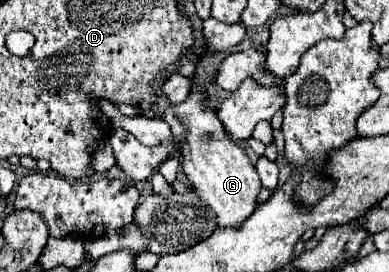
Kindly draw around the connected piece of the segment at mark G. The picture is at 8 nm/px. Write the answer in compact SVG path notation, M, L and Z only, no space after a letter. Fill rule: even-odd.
M191 90L189 98L183 104L169 106L163 114L163 120L171 126L173 138L183 140L183 170L187 180L197 190L203 206L215 214L215 222L219 228L237 228L241 226L259 206L257 196L261 192L261 180L255 166L249 162L245 150L235 144L223 130L215 110L203 106L205 92ZM211 134L211 138L207 138Z

